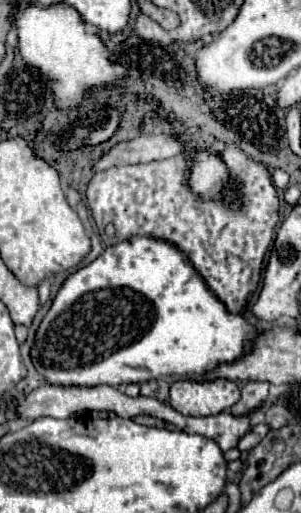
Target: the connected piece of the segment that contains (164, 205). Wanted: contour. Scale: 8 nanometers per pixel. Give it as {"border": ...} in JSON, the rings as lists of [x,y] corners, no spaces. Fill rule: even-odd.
{"border":[[[229,142],[227,148],[221,152],[213,150],[211,146],[207,146],[207,148],[227,164],[229,178],[239,184],[241,194],[235,200],[237,208],[231,208],[227,200],[201,200],[197,194],[193,194],[193,190],[187,184],[189,170],[193,166],[193,158],[185,156],[185,154],[179,154],[179,156],[173,156],[173,158],[161,160],[161,162],[125,164],[119,168],[109,168],[109,170],[97,172],[87,186],[87,206],[97,222],[97,228],[99,228],[99,234],[101,234],[105,246],[115,246],[117,242],[125,242],[127,238],[133,238],[133,236],[149,236],[149,238],[157,238],[157,240],[165,240],[165,242],[173,244],[175,248],[179,248],[183,252],[183,256],[189,260],[189,264],[205,280],[207,288],[225,304],[225,308],[231,314],[239,314],[239,312],[243,312],[249,294],[255,292],[255,288],[259,284],[263,256],[273,238],[273,230],[279,222],[279,196],[277,196],[277,188],[271,180],[269,170],[263,164],[251,160],[237,144]],[[107,222],[113,222],[117,228],[113,238],[109,238],[105,234]]]}

